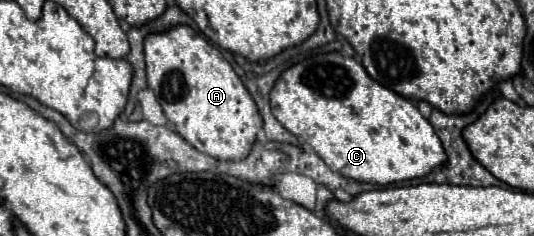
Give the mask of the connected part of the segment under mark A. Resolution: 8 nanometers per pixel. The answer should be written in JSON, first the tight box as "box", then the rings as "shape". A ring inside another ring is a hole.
{"box":[145,26,263,160],"shape":[[[175,26],[165,34],[145,38],[147,84],[155,92],[167,120],[191,146],[217,160],[243,160],[253,144],[263,118],[223,54],[191,26]]]}

